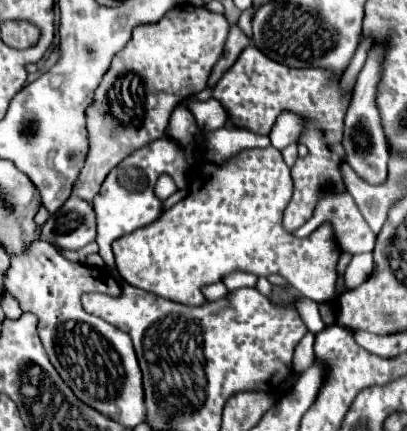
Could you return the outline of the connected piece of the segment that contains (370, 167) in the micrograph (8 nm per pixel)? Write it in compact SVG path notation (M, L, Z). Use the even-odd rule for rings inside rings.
M376 46L376 50L368 54L368 60L358 74L358 82L350 98L350 106L346 110L344 138L342 138L342 146L346 150L346 162L352 166L352 170L358 176L362 176L364 182L370 182L370 184L382 184L386 180L386 166L388 166L388 146L386 146L386 138L380 126L378 108L374 102L376 86L380 80L382 56L384 56L384 46Z

